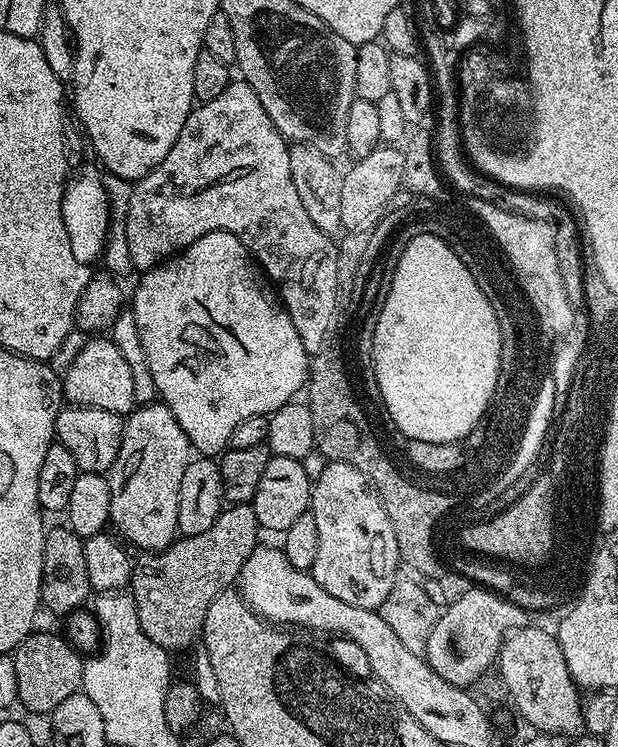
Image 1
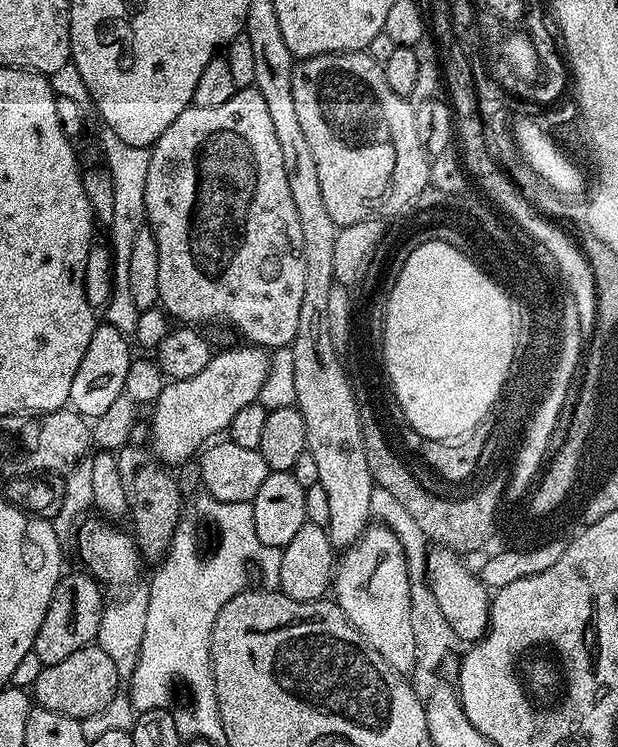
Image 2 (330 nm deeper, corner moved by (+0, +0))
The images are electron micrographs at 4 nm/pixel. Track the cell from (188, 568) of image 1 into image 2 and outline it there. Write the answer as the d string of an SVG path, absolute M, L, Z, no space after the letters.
M136 442L119 449L116 452L116 461L118 474L122 477L122 486L126 489L128 516L130 521L132 520L130 532L136 541L136 549L140 551L145 561L159 562L167 554L182 519L182 497L176 485L176 477L147 447L139 448Z

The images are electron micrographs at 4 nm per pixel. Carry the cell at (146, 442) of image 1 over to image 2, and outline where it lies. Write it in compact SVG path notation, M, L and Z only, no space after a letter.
M255 346L243 347L217 351L210 358L206 370L194 374L194 378L165 383L162 394L158 394L156 403L150 408L150 451L161 464L179 466L191 461L209 441L227 433L238 410L261 399L260 391L268 380L269 353Z

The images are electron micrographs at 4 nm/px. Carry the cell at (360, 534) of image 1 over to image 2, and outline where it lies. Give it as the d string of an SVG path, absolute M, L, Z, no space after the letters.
M380 522L369 523L364 533L349 548L343 549L335 561L334 603L344 611L364 641L378 650L389 666L401 674L412 674L416 662L413 623L410 620L410 588L403 544L391 529Z

